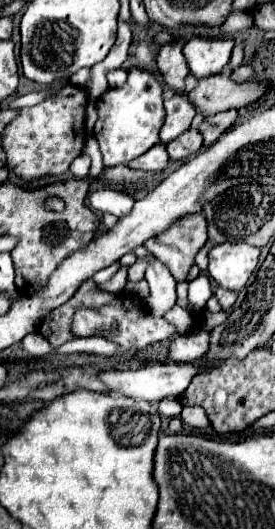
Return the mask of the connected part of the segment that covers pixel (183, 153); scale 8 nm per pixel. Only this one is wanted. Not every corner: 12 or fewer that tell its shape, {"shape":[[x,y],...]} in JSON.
{"shape":[[187,130],[167,144],[171,160],[197,154],[203,148],[199,130]]}

